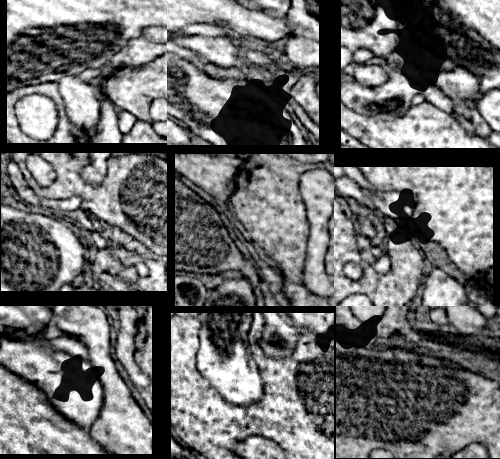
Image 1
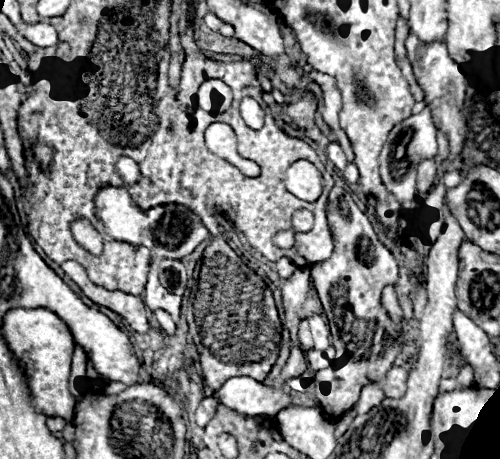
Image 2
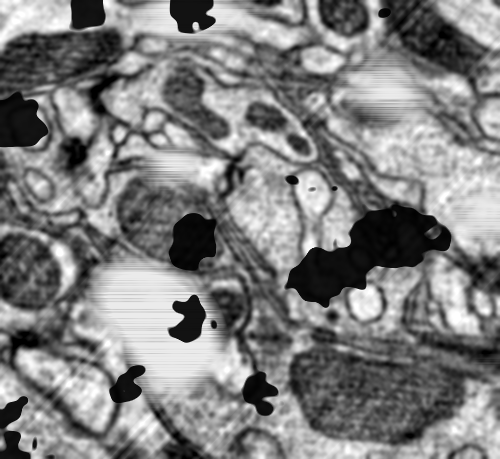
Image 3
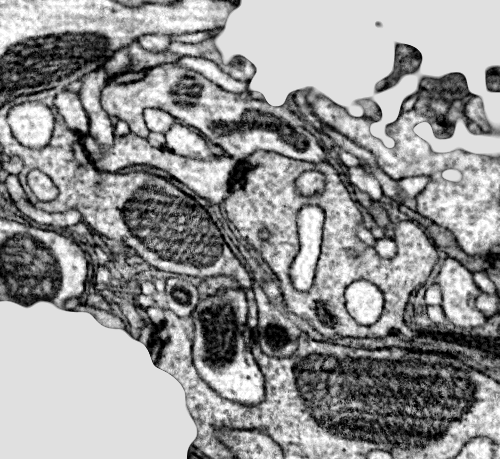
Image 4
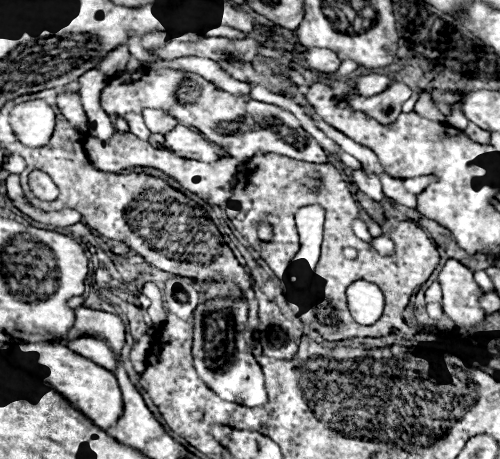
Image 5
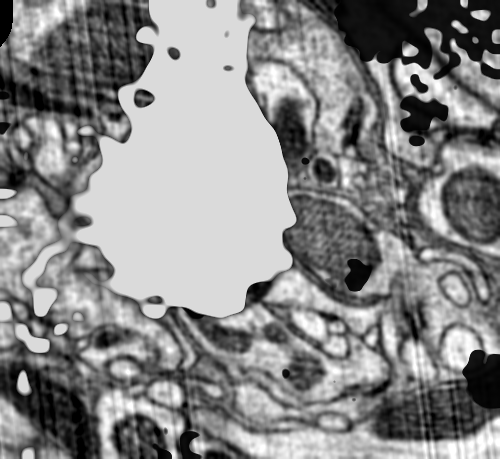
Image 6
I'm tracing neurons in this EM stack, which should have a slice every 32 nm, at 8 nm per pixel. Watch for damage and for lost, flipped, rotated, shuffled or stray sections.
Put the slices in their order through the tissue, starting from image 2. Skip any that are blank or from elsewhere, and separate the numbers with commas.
2, 3, 1, 6, 4, 5

